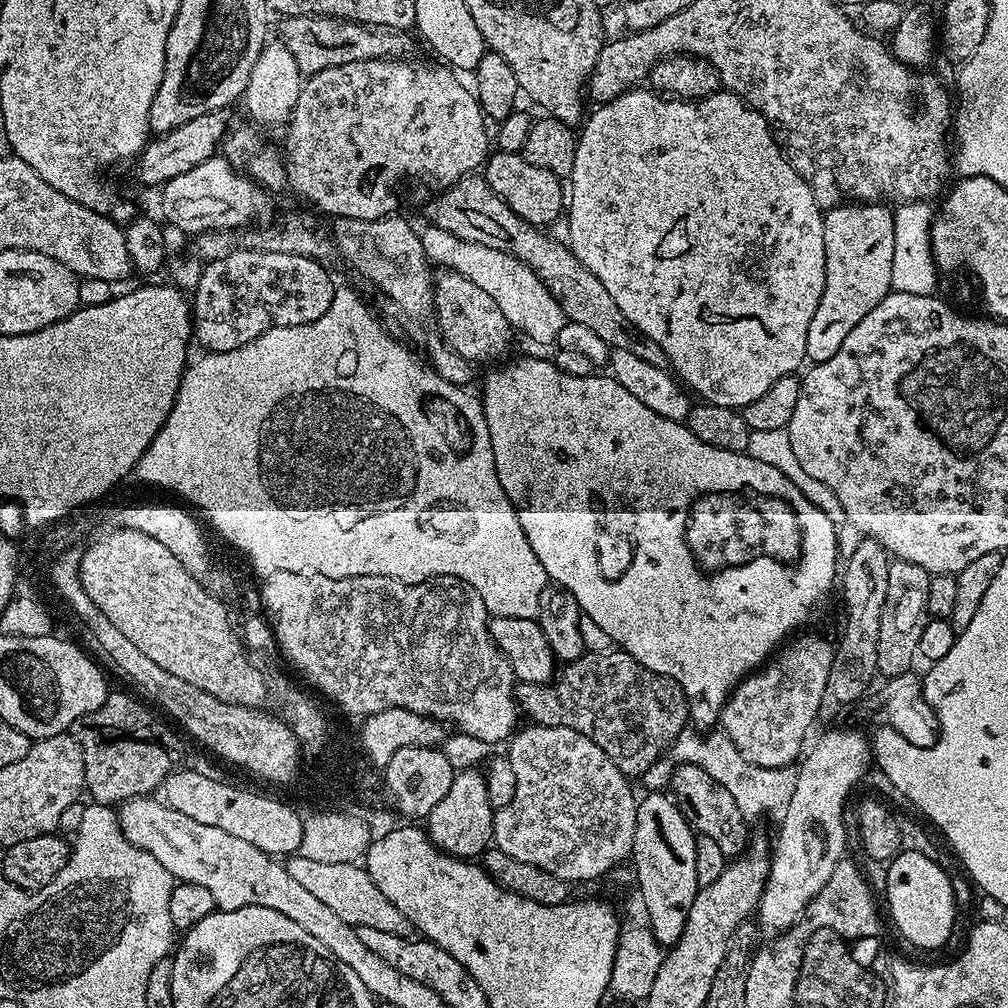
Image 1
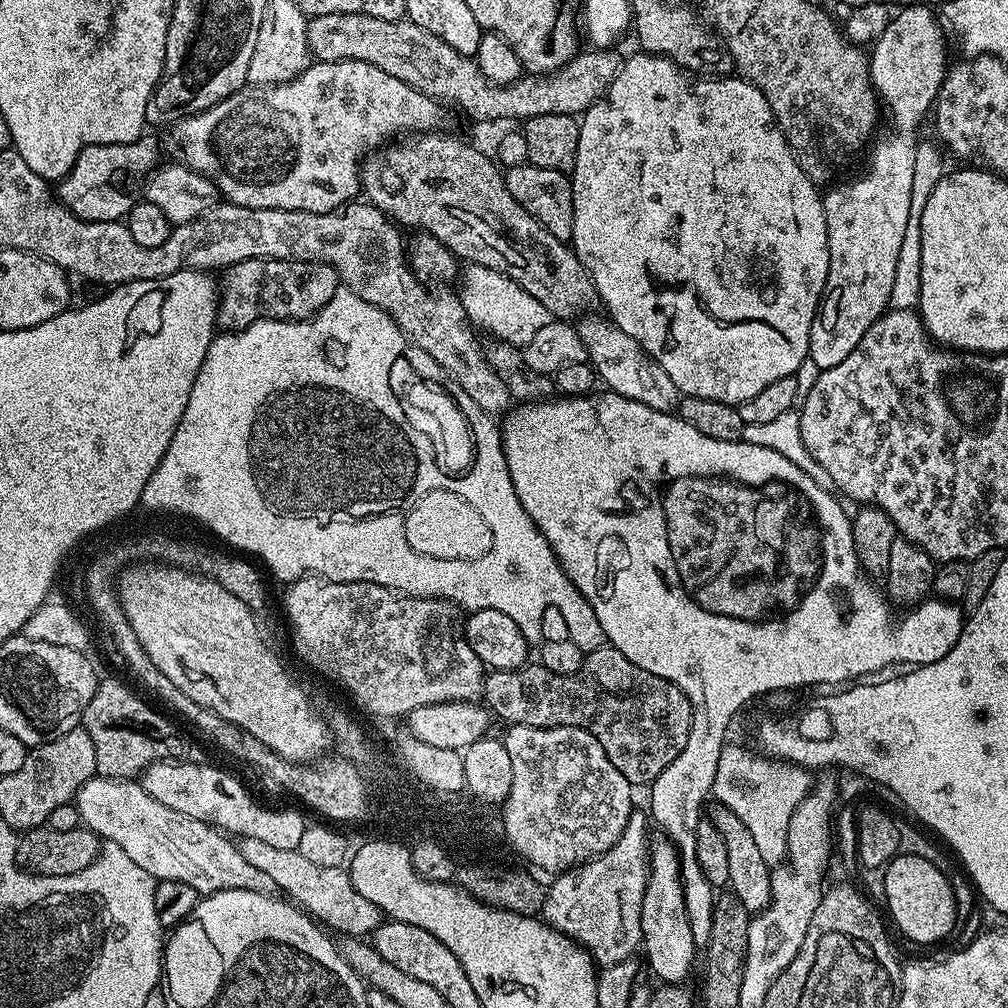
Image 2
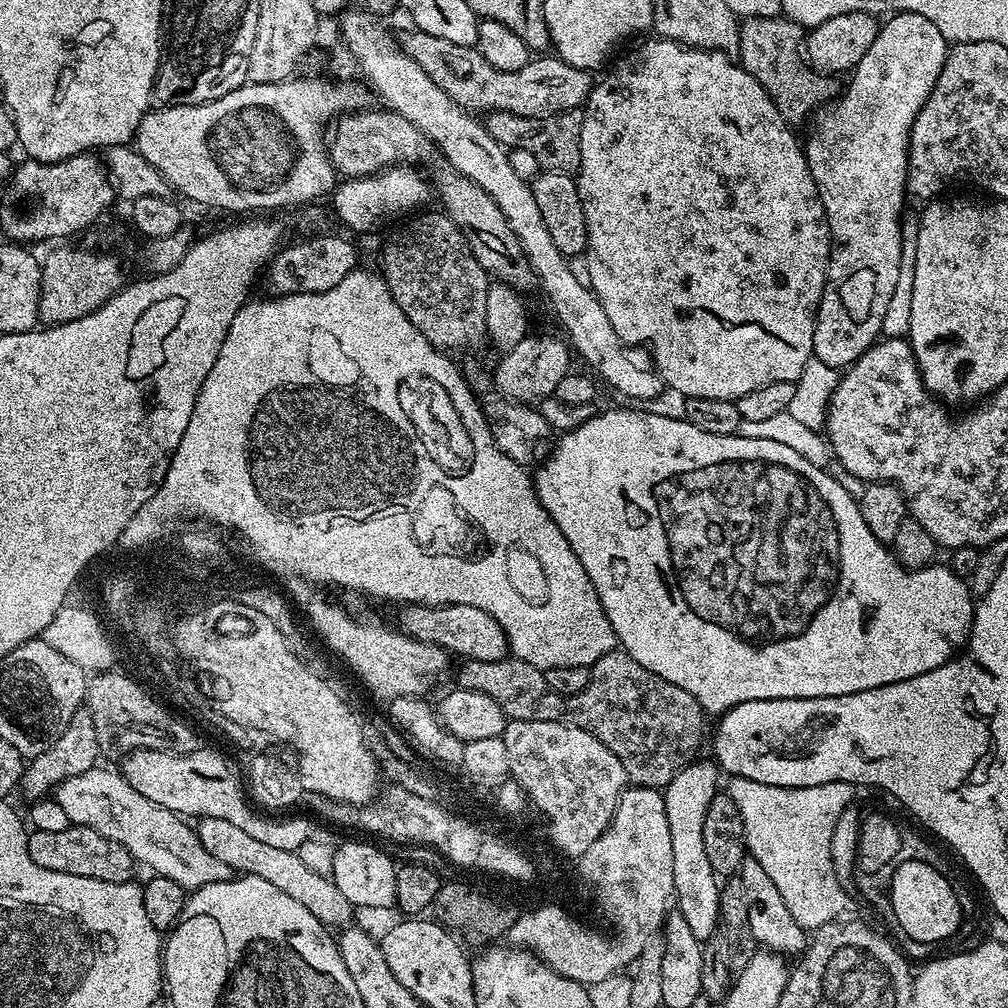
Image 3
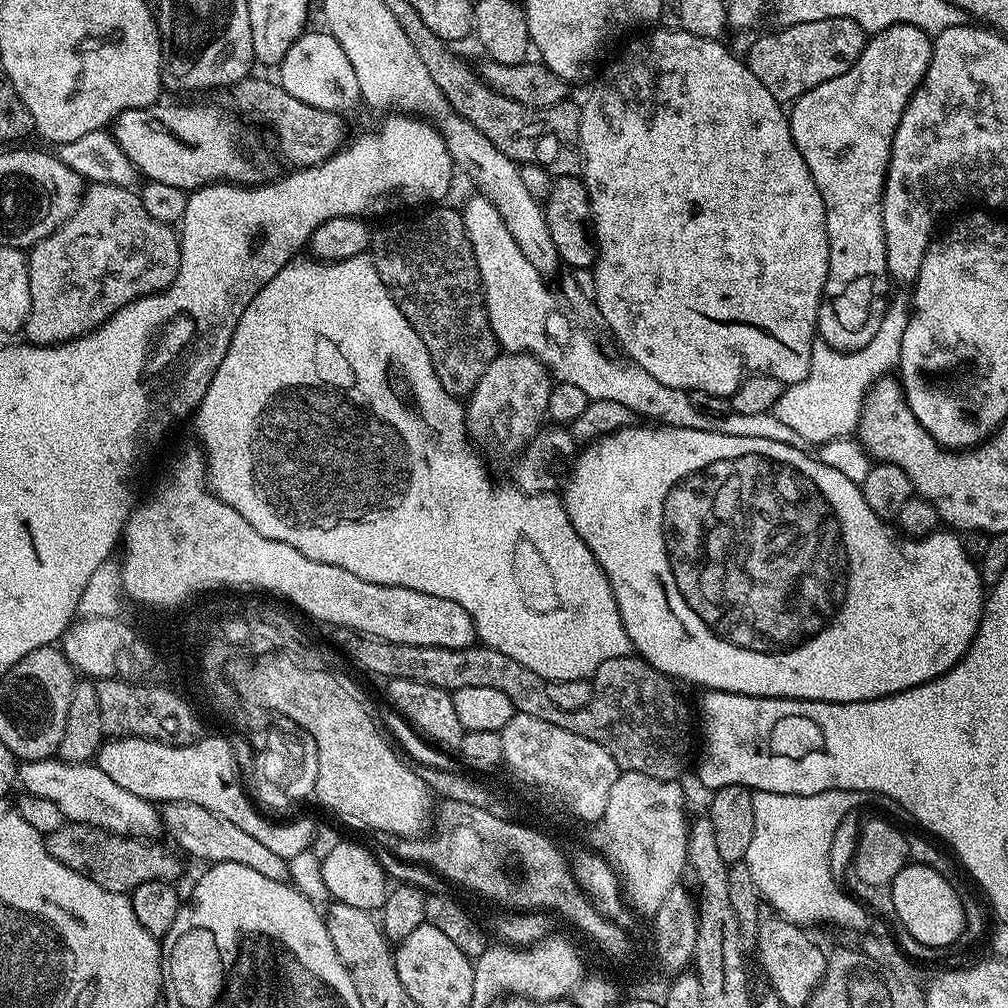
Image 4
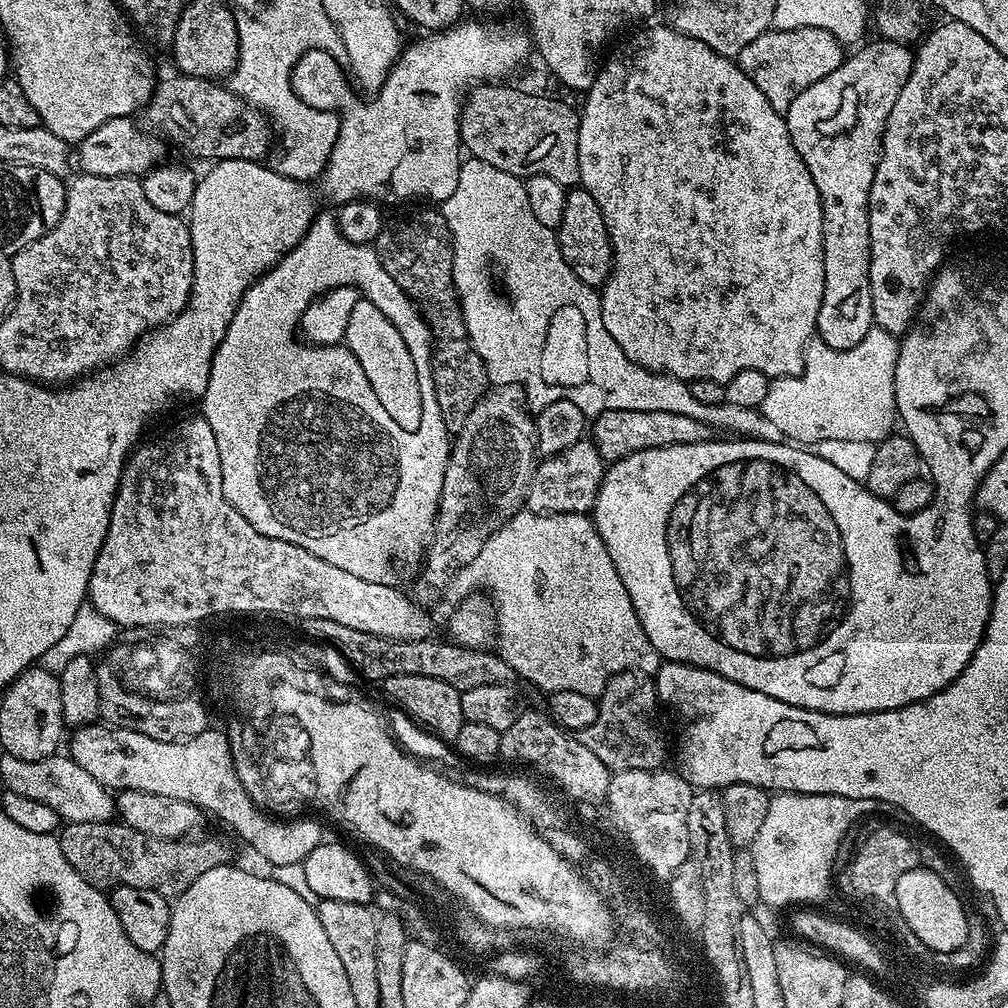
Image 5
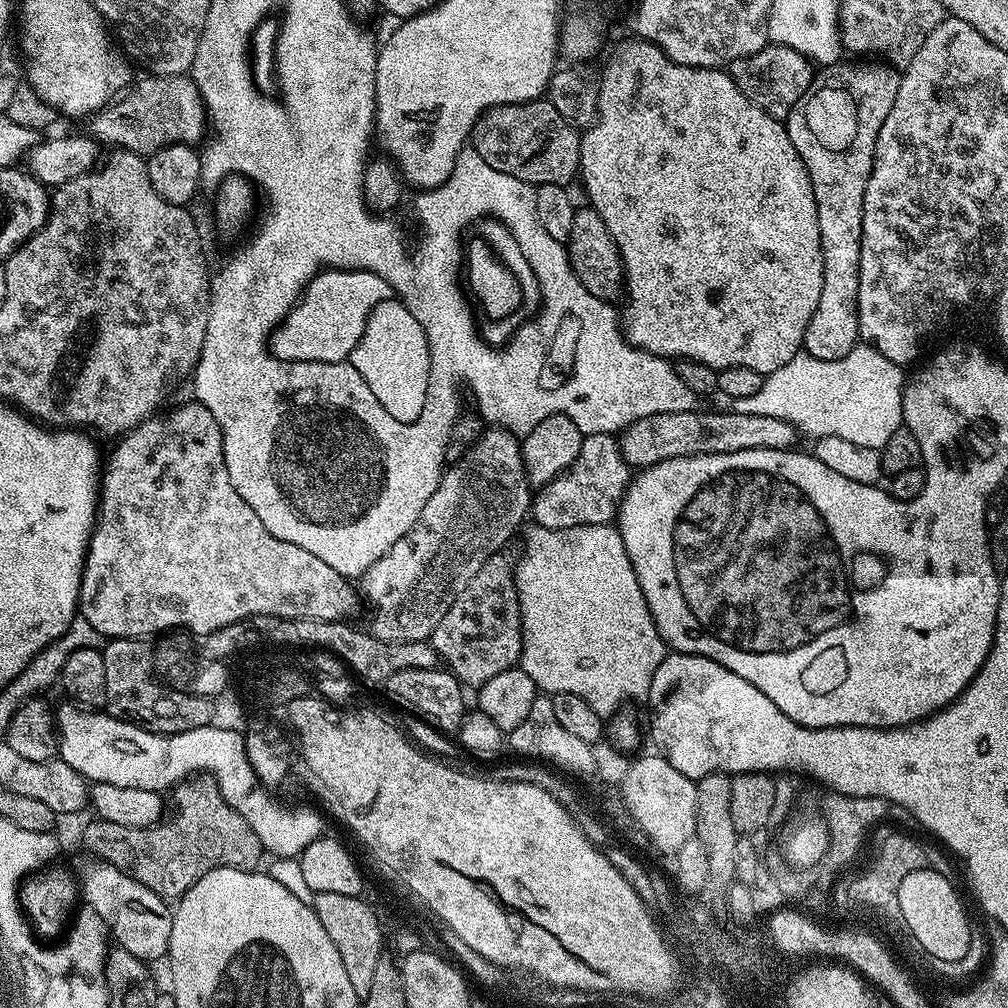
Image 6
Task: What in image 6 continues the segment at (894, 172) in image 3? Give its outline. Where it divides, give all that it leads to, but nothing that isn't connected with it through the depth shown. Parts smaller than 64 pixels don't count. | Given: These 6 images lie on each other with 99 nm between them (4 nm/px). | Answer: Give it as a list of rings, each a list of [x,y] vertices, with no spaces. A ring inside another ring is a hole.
[[[837,62],[825,67],[821,71],[824,73],[821,76],[819,73],[813,79],[810,87],[802,94],[802,98],[798,98],[798,102],[786,117],[788,137],[794,146],[794,150],[798,150],[798,154],[806,166],[808,177],[812,183],[812,193],[816,199],[816,209],[818,210],[818,230],[820,231],[820,249],[822,250],[822,294],[818,298],[818,306],[814,310],[812,320],[806,326],[803,351],[808,352],[811,356],[819,360],[837,360],[838,358],[842,358],[846,354],[850,354],[850,350],[855,348],[860,340],[860,323],[858,322],[858,274],[860,273],[860,255],[862,254],[862,206],[864,205],[864,191],[866,190],[868,173],[872,170],[872,155],[876,153],[876,139],[882,130],[882,122],[886,122],[886,114],[890,114],[890,106],[894,106],[894,98],[898,94],[898,86],[900,85],[901,78],[901,73],[895,67],[889,66],[884,62],[876,62],[880,64],[844,63]]]

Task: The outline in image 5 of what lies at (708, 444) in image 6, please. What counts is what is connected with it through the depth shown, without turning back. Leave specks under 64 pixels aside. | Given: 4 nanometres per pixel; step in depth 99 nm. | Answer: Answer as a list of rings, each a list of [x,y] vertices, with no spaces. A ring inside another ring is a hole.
[[[606,410],[590,424],[590,439],[605,462],[620,460],[638,450],[706,442],[713,436],[713,429],[702,422],[694,422],[684,414],[666,414],[666,410]]]

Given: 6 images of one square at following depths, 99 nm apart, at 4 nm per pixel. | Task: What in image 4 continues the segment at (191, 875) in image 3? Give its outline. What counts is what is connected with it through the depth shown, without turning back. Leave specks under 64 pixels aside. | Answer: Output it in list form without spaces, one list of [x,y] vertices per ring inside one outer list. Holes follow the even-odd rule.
[[[59,758],[26,760],[18,768],[18,784],[30,794],[50,798],[62,810],[65,821],[73,824],[89,824],[119,836],[156,838],[161,835],[160,814],[153,801],[130,794],[118,782],[110,782],[106,774],[92,762],[73,762]]]

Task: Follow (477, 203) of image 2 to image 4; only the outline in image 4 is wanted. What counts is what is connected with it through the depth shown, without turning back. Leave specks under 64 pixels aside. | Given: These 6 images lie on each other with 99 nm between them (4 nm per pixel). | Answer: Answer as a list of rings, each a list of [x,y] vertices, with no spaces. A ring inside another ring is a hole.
[[[245,78],[232,85],[230,95],[232,104],[244,116],[256,116],[260,124],[265,124],[276,139],[276,148],[286,163],[293,169],[313,168],[316,164],[326,162],[345,143],[344,120],[339,112],[318,110],[314,106],[306,106],[298,98],[286,94],[279,83],[268,80],[252,80]]]

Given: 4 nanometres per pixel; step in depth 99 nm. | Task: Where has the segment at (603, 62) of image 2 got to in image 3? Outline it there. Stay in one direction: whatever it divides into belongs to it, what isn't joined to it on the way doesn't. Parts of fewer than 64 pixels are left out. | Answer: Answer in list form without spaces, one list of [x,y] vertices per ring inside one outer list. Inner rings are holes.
[[[411,31],[398,40],[405,54],[419,64],[458,107],[471,114],[509,112],[526,118],[557,116],[560,112],[580,108],[594,87],[594,80],[585,69],[570,66],[555,54],[537,55],[540,57],[529,59],[522,70],[498,70],[482,58],[475,46],[458,46],[458,42],[449,42],[447,38]]]

